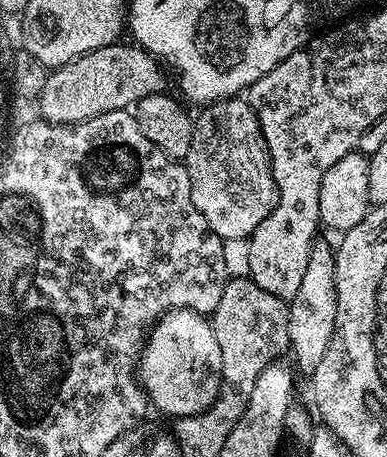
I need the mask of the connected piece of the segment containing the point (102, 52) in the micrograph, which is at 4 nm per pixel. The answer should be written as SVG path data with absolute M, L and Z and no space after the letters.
M118 41L103 49L95 49L91 53L81 55L79 61L65 63L46 74L42 97L39 100L40 118L46 123L78 123L87 121L91 117L99 117L99 113L132 108L143 97L166 90L164 73L166 74L158 60L132 42Z

